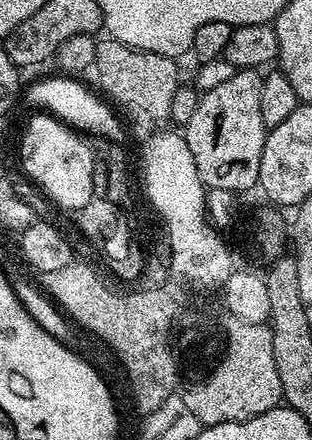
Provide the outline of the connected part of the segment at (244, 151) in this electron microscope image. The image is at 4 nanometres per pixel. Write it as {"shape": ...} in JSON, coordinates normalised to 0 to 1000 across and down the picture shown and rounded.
{"shape":[[[760,157],[721,189],[683,198],[683,207],[647,214],[638,239],[593,286],[593,314],[631,375],[631,393],[654,423],[673,430],[718,430],[776,443],[788,430],[817,430],[837,389],[837,343],[862,295],[837,270],[837,189],[846,168],[827,157]]]}

